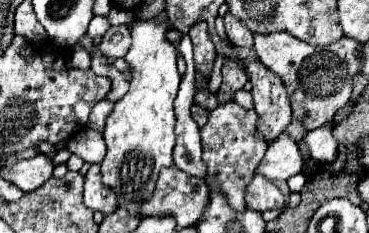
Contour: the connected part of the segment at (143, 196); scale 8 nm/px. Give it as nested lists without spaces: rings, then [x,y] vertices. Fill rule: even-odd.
[[[138,20],[132,30],[132,46],[124,60],[132,68],[132,82],[128,94],[114,104],[114,110],[106,118],[104,140],[106,140],[106,158],[102,160],[102,182],[118,194],[118,208],[126,208],[132,216],[140,216],[140,206],[152,196],[152,190],[158,180],[158,172],[166,166],[172,166],[172,146],[176,142],[174,134],[174,98],[180,84],[180,74],[176,70],[176,48],[166,40],[166,24],[156,24],[152,20]]]

